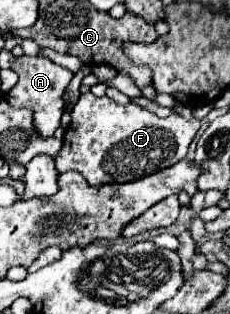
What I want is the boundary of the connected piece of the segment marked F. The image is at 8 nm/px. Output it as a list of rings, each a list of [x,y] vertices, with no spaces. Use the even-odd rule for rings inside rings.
[[[84,93],[72,109],[70,131],[66,131],[62,151],[54,159],[56,169],[60,173],[64,173],[68,169],[80,171],[90,185],[136,181],[136,179],[142,179],[146,175],[156,173],[158,169],[166,169],[166,167],[176,165],[178,161],[182,161],[186,157],[186,151],[188,151],[198,127],[200,127],[198,119],[188,121],[182,115],[172,115],[172,117],[160,119],[158,115],[154,115],[148,109],[142,109],[136,103],[118,105],[118,103],[110,101],[108,97],[96,97],[94,93]]]

